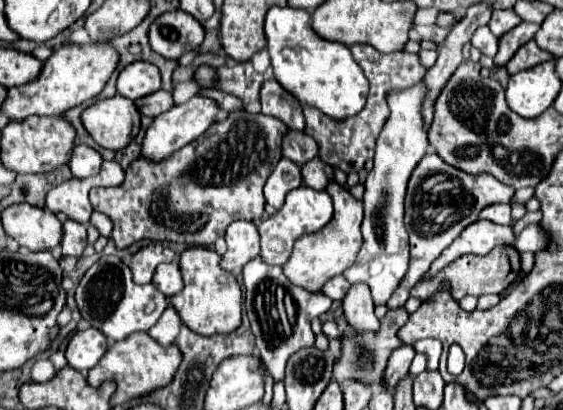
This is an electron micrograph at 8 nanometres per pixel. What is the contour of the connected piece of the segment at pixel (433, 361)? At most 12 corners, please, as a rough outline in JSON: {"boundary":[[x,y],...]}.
{"boundary":[[426,338],[414,344],[428,354],[428,370],[438,368],[442,342]]}

